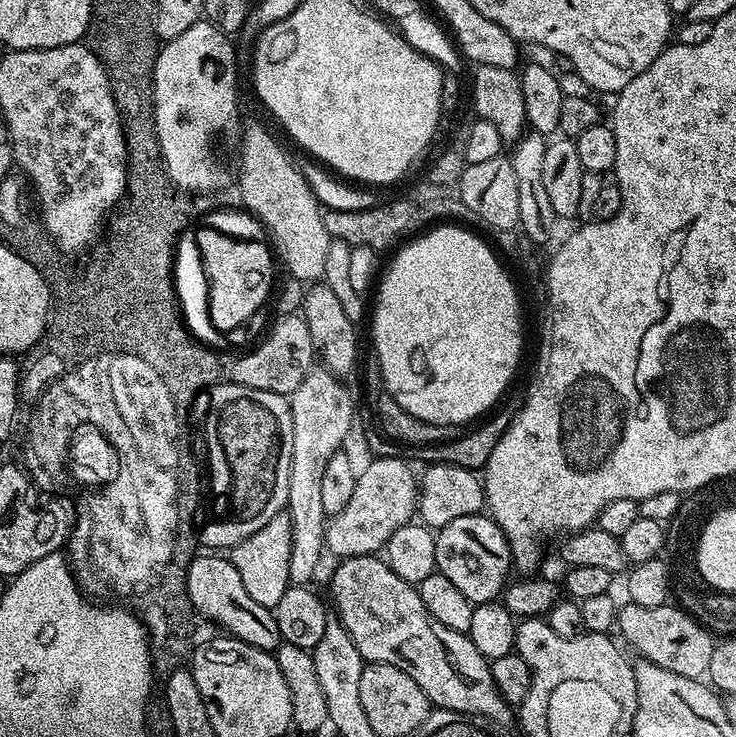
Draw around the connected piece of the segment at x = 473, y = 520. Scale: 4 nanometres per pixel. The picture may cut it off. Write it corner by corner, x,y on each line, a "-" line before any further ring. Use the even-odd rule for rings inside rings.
488,514
454,518
445,528
435,533
434,558
436,571
441,572
473,604
493,603
509,583
508,571
513,571
512,551
504,531

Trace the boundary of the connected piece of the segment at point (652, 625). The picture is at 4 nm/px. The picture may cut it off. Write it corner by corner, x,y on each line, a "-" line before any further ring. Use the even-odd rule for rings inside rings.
631,602
625,605
618,612
618,632
624,635
623,643
637,652
637,657
691,680
707,673
716,644
713,633
704,624
672,602
662,606
638,606

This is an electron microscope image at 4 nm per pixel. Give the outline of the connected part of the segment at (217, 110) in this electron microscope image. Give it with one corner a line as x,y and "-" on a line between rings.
201,18
197,24
190,26
183,34
178,34
178,38
167,41
157,51
156,65
152,75
152,113
156,124
156,137
160,143
160,159
164,166
164,171
168,174
168,179
172,181
177,189
188,192
220,192
228,183
234,180
234,164
228,159
233,159
234,153
242,143
242,123
240,124
240,100
236,97
236,52
232,49
229,33
216,28
209,20

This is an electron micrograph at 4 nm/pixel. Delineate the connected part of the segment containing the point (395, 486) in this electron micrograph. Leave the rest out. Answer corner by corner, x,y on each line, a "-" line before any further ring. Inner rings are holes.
381,456
369,459
369,464
364,469
360,468
354,494
350,502
343,507
342,512
333,515
328,522
328,529
324,535
324,547
336,558
350,556
370,556
379,553
387,545
390,534
402,526
406,526
418,512
418,476
411,472
409,465
396,456

